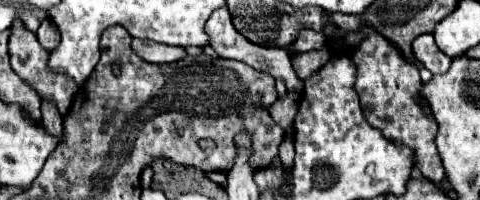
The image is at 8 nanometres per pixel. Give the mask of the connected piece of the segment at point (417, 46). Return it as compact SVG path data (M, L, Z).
M421 34L413 40L411 44L413 48L413 56L421 60L421 64L431 72L431 74L443 74L447 72L447 68L451 66L451 58L445 56L435 40L433 40L433 34Z

